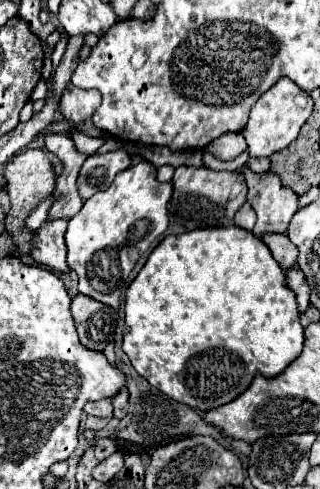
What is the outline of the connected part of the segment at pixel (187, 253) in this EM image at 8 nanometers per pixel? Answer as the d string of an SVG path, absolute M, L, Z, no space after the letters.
M222 226L222 228L202 228L202 230L192 230L184 234L172 234L166 236L148 256L144 268L140 274L132 280L132 284L126 290L126 324L124 324L124 352L128 354L132 366L140 376L146 376L146 380L162 390L166 396L172 396L174 400L188 404L194 410L210 410L216 406L222 406L236 396L240 396L252 382L252 378L260 372L264 376L278 376L300 352L302 352L302 342L304 342L304 328L300 324L300 314L296 306L296 296L288 288L284 280L284 270L280 264L274 260L270 248L262 244L260 238L256 238L252 232L238 228L238 226Z

